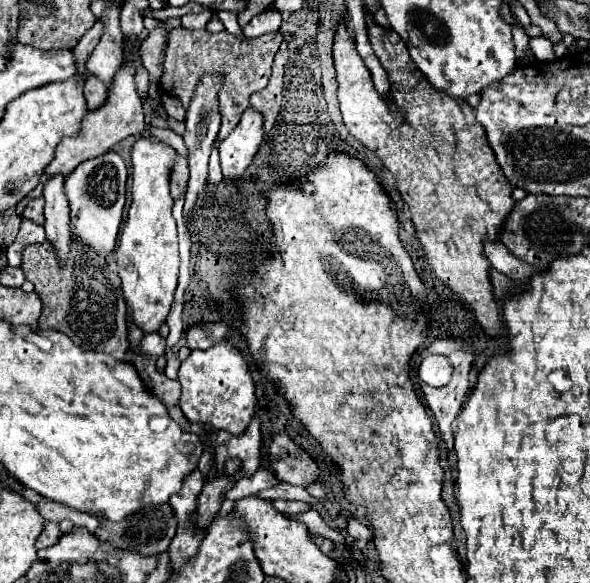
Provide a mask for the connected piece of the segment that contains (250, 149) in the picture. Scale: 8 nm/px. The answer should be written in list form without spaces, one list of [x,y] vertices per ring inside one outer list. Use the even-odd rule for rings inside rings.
[[[247,109],[233,133],[219,145],[225,181],[237,181],[253,161],[263,141],[263,123],[257,111]]]

